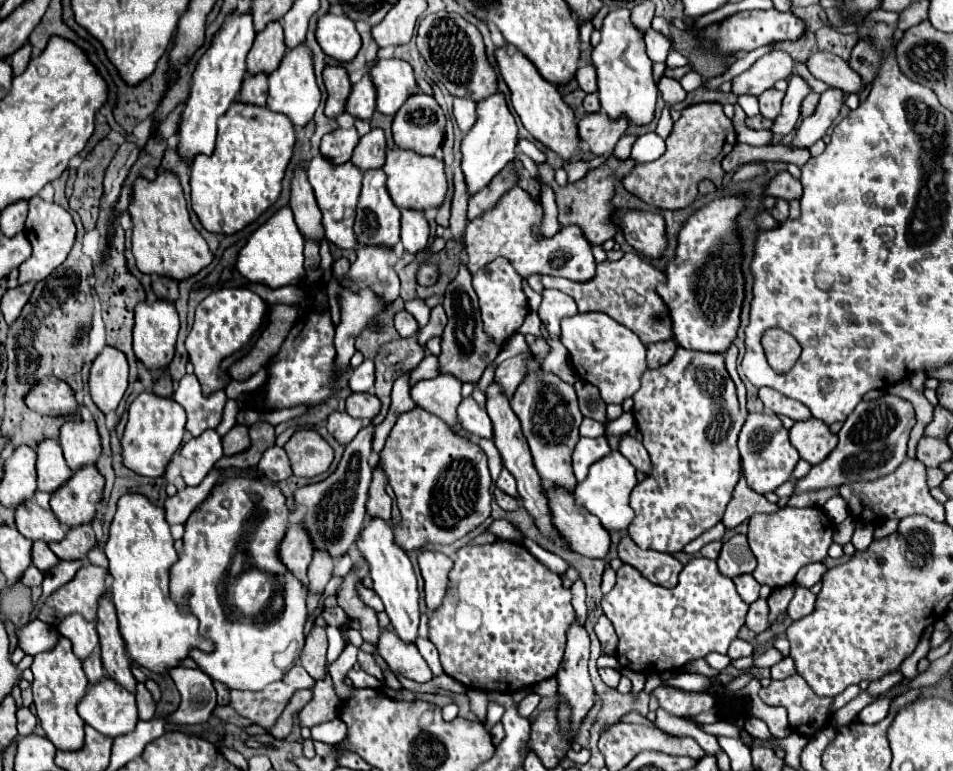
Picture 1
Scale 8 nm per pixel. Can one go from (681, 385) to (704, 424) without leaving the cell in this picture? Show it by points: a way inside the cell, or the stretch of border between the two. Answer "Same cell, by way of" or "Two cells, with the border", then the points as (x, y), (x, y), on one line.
Same cell, by way of (706, 420)

